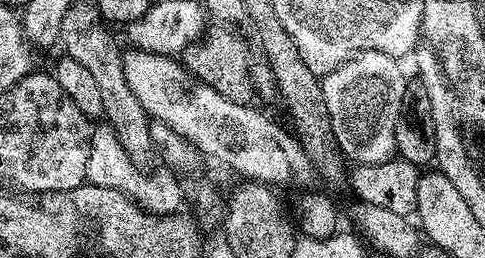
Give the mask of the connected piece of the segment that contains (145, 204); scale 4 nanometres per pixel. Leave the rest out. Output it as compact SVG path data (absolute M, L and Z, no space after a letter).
M101 122L97 124L91 133L91 144L89 163L86 166L86 181L97 186L105 186L109 189L117 189L130 196L144 211L154 216L167 216L178 213L183 202L183 196L179 192L179 184L176 173L170 167L163 166L162 169L153 174L137 174L133 170L127 170L129 157L117 138L116 131L111 124Z

